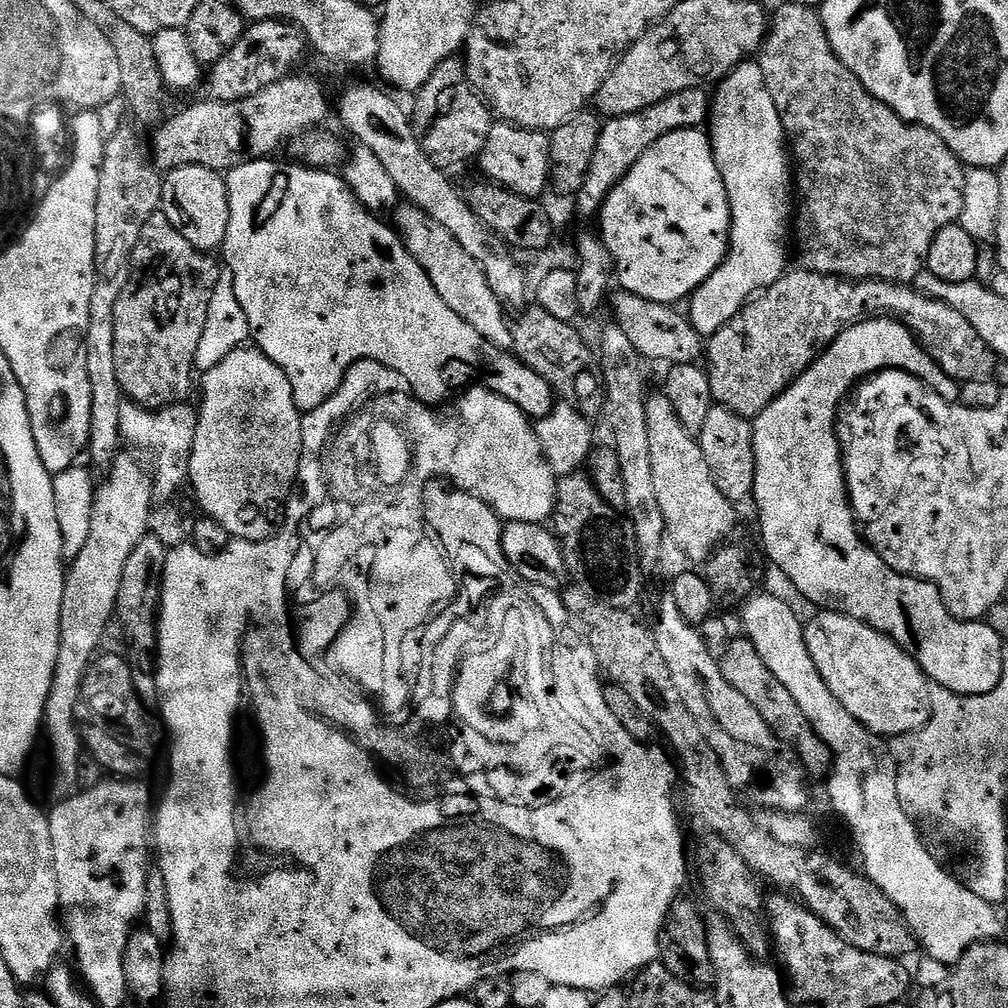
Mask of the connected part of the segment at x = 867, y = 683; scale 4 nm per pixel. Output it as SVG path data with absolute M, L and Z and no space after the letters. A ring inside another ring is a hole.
M825 611L823 616L829 629L816 620L808 620L804 630L806 646L814 665L842 706L862 726L885 738L891 737L892 732L902 738L925 728L932 721L934 692L916 657L899 648L877 628L852 616L830 611Z

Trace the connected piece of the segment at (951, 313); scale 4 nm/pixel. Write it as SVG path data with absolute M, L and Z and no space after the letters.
M803 270L785 271L778 282L774 282L755 298L744 305L743 310L722 330L718 330L706 344L706 371L709 378L712 399L719 407L729 408L739 416L755 418L770 402L781 396L791 384L816 361L816 357L828 345L833 344L850 325L861 320L883 314L905 324L916 339L923 344L929 356L939 364L953 381L986 380L993 375L998 357L990 345L979 336L978 331L944 300L937 300L927 291L915 292L908 282L895 280L854 280L839 276L825 276L823 272Z

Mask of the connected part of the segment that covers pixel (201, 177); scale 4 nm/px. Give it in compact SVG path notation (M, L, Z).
M184 165L169 171L163 177L164 189L161 192L160 208L170 218L170 222L199 252L211 253L223 245L226 238L226 226L230 222L230 202L228 201L228 181L219 171L204 165Z

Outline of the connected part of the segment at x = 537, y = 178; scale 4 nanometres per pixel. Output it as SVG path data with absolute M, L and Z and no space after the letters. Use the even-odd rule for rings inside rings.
M496 122L488 132L488 141L478 157L480 168L493 184L501 184L520 196L543 197L552 175L552 142L544 130L521 128L511 122Z

